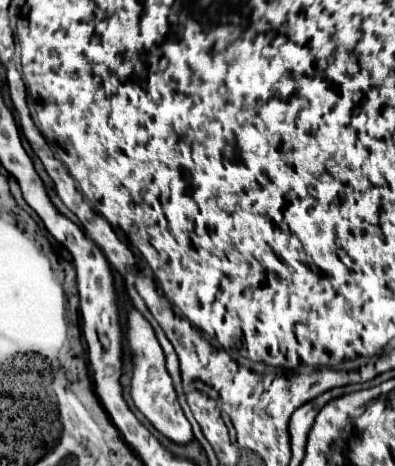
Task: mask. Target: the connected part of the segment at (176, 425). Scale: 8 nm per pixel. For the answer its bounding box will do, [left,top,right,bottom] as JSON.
[124,294,194,446]

